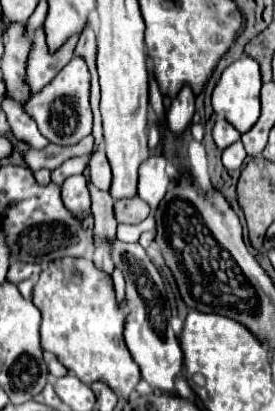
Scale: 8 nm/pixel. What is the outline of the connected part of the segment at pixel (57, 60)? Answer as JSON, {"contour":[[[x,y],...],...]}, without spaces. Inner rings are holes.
{"contour":[[[43,28],[35,30],[33,50],[27,60],[27,82],[31,86],[31,94],[39,92],[39,88],[43,88],[43,86],[47,86],[57,76],[57,72],[73,58],[75,44],[77,44],[77,38],[73,38],[67,46],[63,46],[63,50],[59,54],[51,54],[47,50],[47,44],[43,38]]]}

